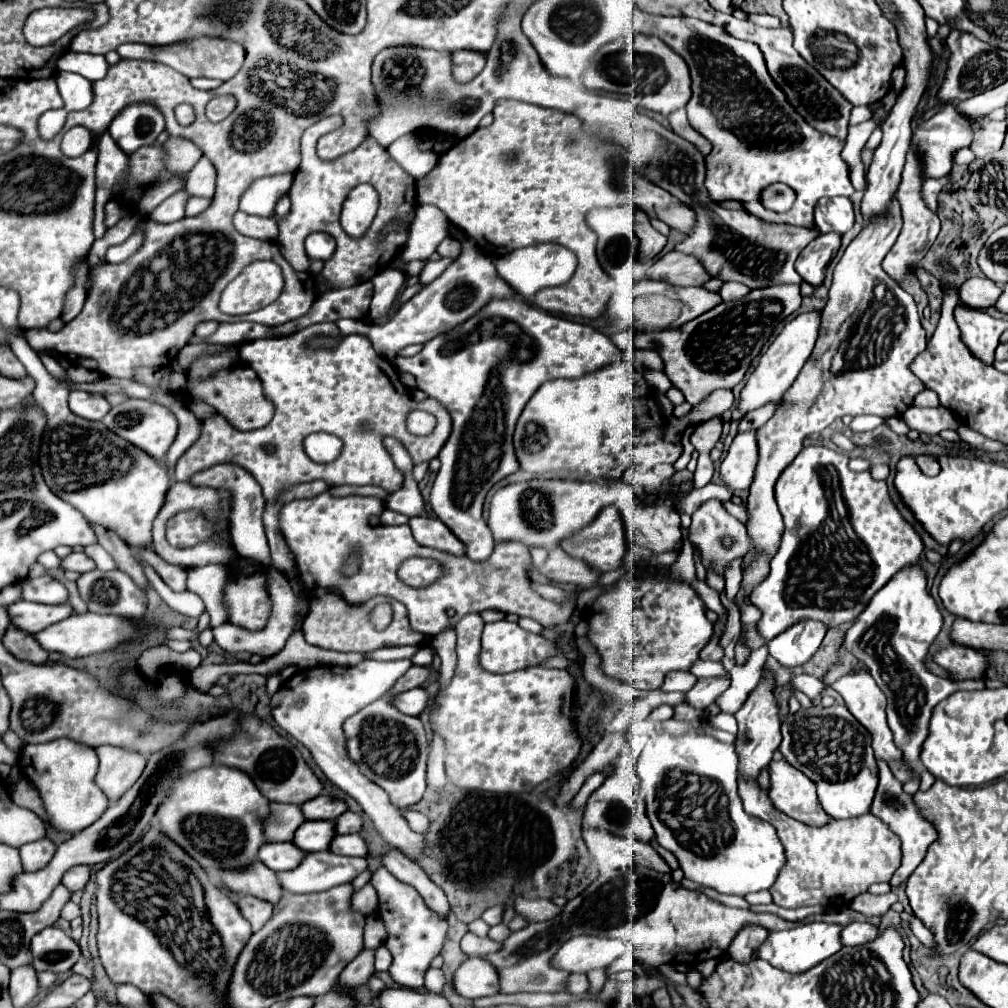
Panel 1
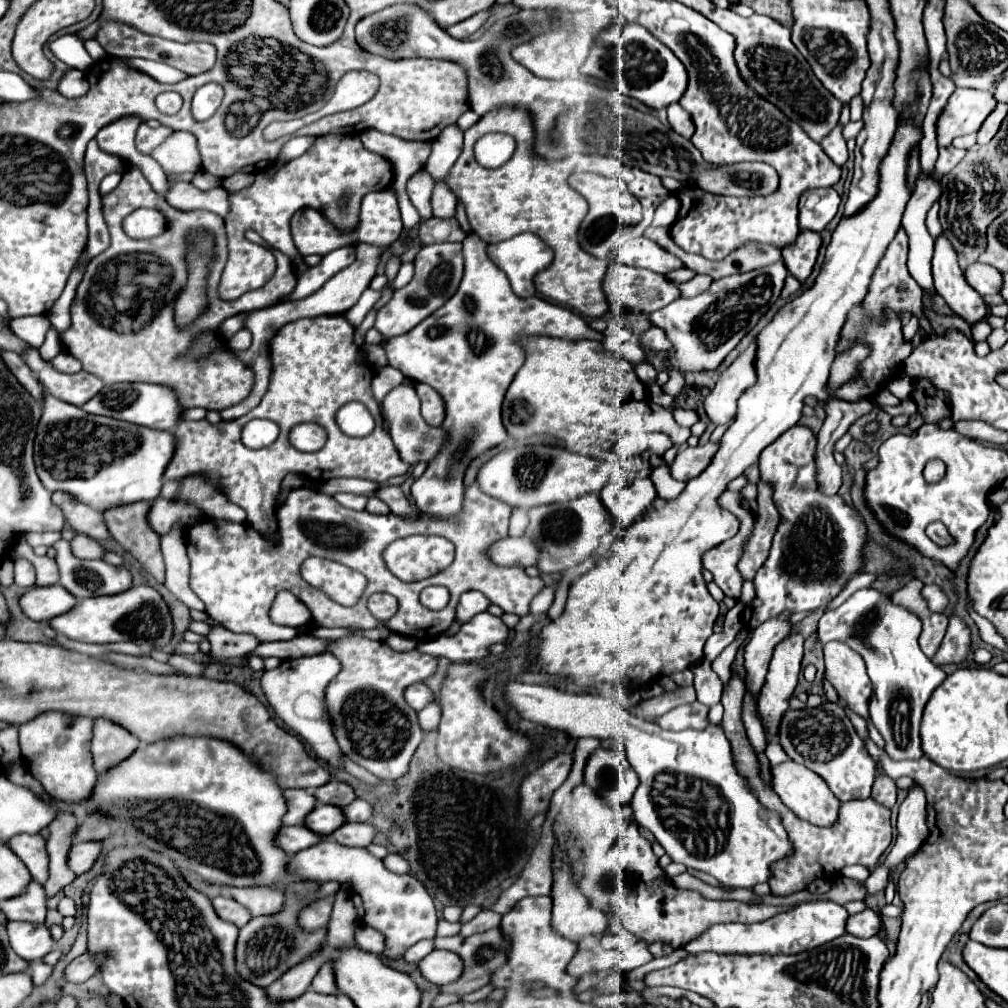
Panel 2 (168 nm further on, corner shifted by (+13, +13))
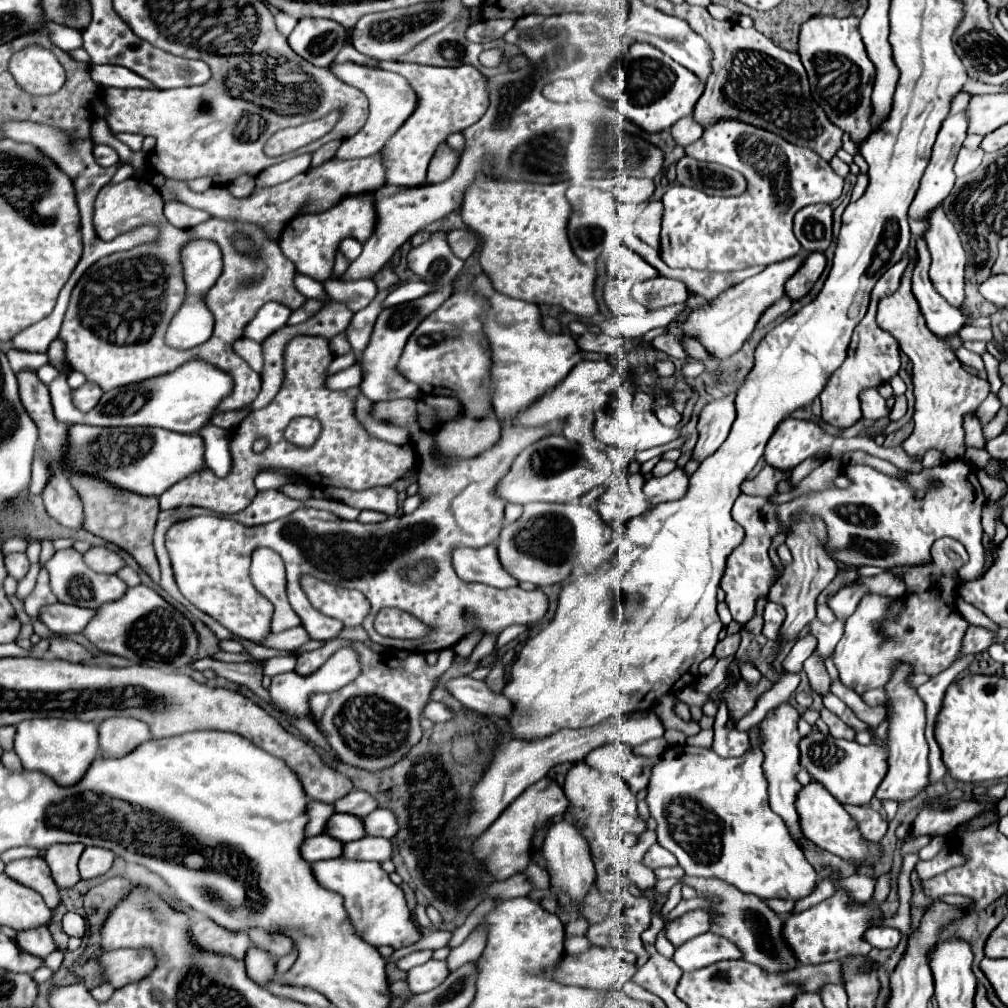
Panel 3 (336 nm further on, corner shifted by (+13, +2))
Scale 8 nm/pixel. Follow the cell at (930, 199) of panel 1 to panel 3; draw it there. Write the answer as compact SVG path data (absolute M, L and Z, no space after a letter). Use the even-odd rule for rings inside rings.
M961 148L959 156L957 156L957 162L955 162L955 176L957 176L957 178L963 178L963 176L971 174L971 172L981 164L983 154L985 154L985 152L983 152L981 148L975 150L975 152Z

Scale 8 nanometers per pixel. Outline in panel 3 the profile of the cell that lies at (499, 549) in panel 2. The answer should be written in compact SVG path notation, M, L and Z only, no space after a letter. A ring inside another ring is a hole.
M495 544L483 548L457 548L453 552L453 566L457 576L465 582L483 582L495 588L511 588L519 584L511 574L505 574Z

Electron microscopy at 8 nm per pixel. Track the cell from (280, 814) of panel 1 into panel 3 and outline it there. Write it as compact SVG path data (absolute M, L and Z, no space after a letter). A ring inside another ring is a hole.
M309 800L307 802L307 814L309 814L309 822L305 826L305 836L317 836L325 830L325 824L335 814L335 810L331 804Z

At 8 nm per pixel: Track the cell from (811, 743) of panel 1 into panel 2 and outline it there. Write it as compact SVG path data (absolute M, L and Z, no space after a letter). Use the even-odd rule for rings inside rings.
M823 701L821 707L807 707L801 711L789 709L785 723L781 723L779 743L793 761L821 775L839 801L867 799L871 795L871 785L877 775L875 761L867 753L863 739L845 717L845 711L841 711L835 703Z

